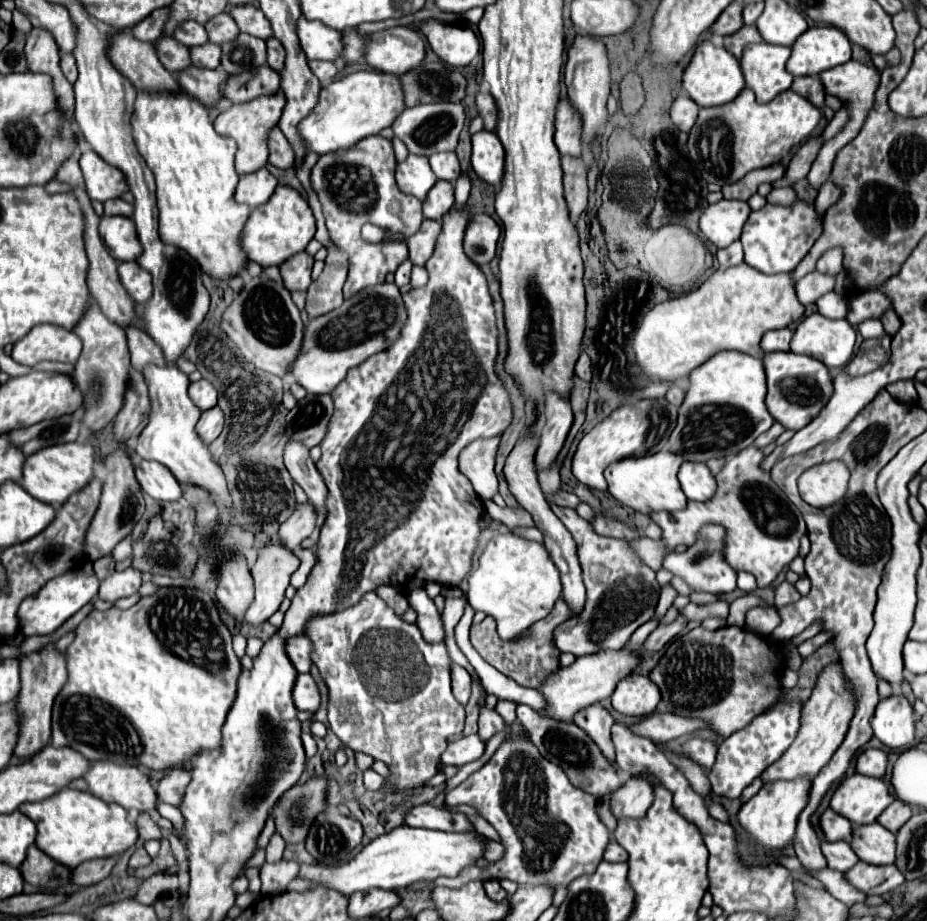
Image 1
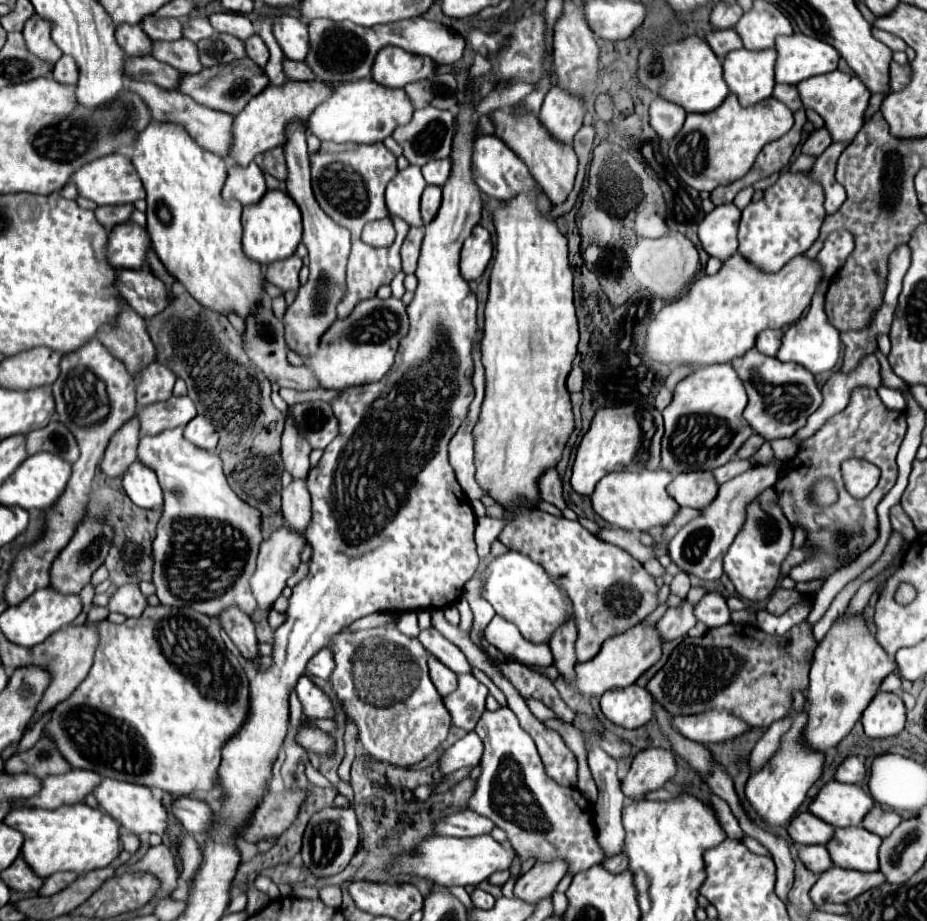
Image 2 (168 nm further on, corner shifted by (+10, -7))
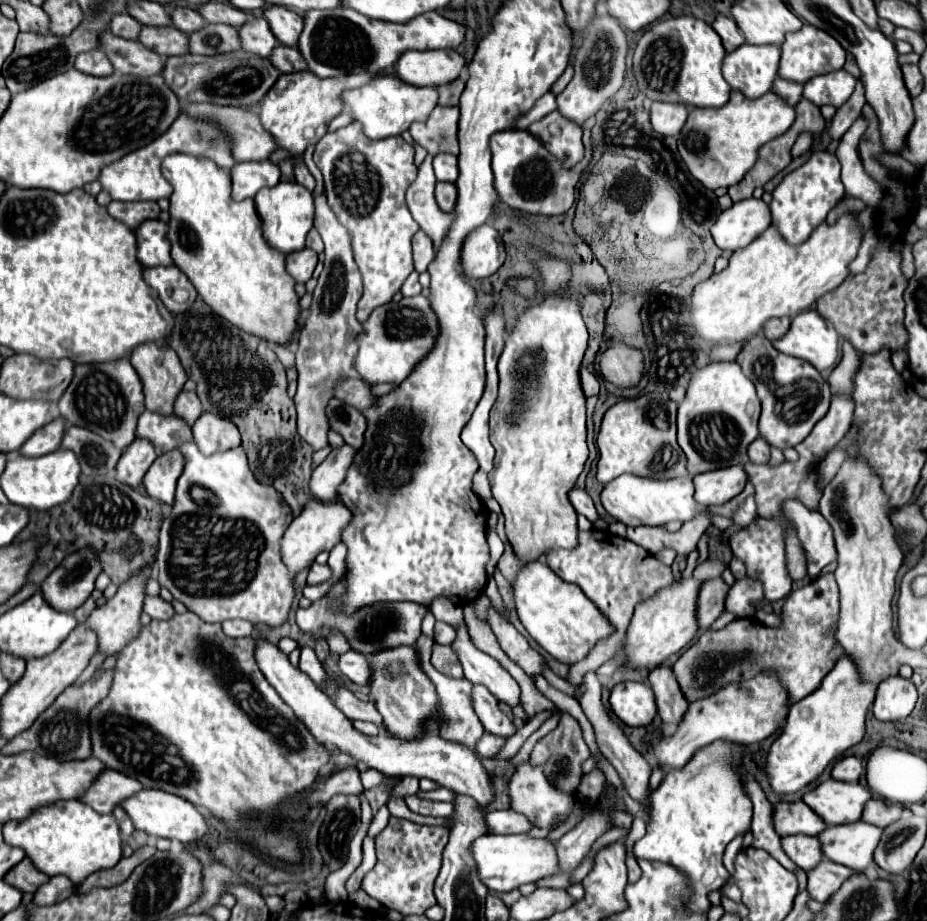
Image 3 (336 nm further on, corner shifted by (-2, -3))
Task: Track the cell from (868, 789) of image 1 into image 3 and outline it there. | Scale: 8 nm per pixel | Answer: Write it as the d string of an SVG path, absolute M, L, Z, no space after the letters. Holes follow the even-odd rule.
M828 779L808 791L802 801L826 823L842 825L860 819L864 803L872 797L870 789L860 783Z

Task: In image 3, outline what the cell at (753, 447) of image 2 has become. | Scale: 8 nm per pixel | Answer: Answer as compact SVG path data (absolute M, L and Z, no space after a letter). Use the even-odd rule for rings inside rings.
M758 437L750 447L748 447L748 459L752 463L768 463L770 461L770 445Z

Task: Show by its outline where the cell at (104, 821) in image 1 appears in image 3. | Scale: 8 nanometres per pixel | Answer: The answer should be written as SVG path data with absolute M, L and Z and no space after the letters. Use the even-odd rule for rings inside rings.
M80 801L48 805L26 821L4 823L2 831L4 841L12 847L24 849L26 857L32 859L38 871L44 871L48 877L66 875L74 885L80 885L84 877L100 869L112 869L122 857L122 839L114 815L100 815Z

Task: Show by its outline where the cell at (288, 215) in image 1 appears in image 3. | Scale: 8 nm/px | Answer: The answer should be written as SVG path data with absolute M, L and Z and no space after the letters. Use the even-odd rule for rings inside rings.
M280 181L276 187L266 187L264 191L258 191L254 203L264 223L264 237L272 247L276 247L282 253L300 251L304 247L306 233L312 229L314 219L314 199L306 187L298 183Z

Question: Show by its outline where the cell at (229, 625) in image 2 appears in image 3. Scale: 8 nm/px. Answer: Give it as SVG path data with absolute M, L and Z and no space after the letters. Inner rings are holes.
M256 639L256 661L268 683L276 689L276 693L288 703L298 719L306 723L310 733L316 737L318 743L330 747L330 749L340 749L350 753L354 759L364 761L372 769L378 769L384 775L390 777L406 777L406 775L416 775L416 777L428 777L436 783L440 783L446 789L452 789L454 793L464 793L474 797L482 807L488 807L492 803L492 779L488 779L488 771L484 771L480 757L466 749L464 745L450 743L440 739L438 735L422 735L422 739L410 739L410 741L400 741L392 739L386 735L378 737L368 737L352 727L352 721L304 675L298 667L292 667L288 657L272 643L264 639Z

